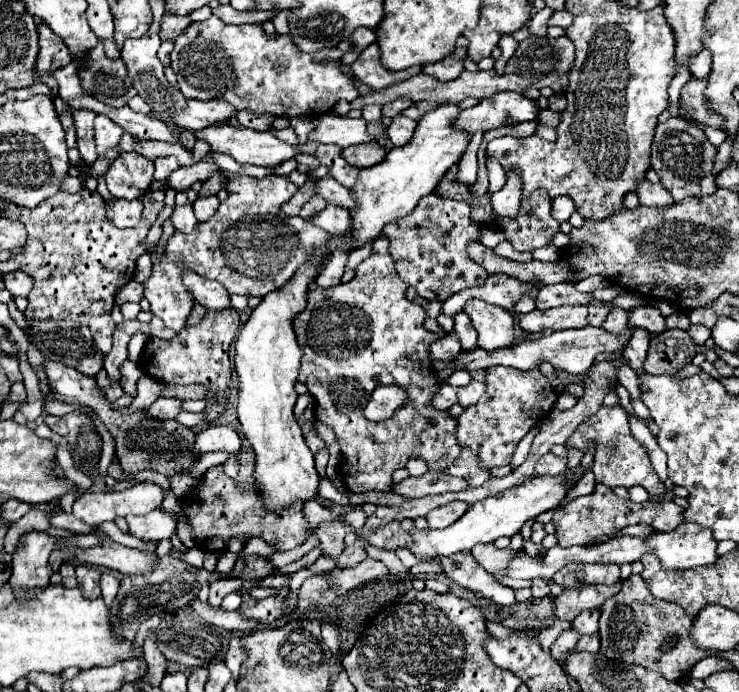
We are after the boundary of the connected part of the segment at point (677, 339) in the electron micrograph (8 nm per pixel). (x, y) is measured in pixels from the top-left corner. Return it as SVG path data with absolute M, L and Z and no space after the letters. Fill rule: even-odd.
M667 329L651 339L643 371L651 375L675 375L687 363L691 363L695 349L697 345L687 331Z

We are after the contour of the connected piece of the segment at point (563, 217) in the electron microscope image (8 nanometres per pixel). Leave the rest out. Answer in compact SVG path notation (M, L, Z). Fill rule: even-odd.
M559 197L559 199L553 199L553 205L551 205L551 211L553 211L553 217L563 223L563 221L569 221L569 217L573 215L575 211L575 205L569 197Z

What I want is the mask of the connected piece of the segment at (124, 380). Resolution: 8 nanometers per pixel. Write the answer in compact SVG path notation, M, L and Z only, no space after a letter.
M125 361L123 365L121 365L121 387L123 387L123 391L127 393L127 395L131 395L131 397L135 397L135 385L137 385L137 379L143 375L143 371L141 371L141 367L137 365L137 363L133 363L133 361Z

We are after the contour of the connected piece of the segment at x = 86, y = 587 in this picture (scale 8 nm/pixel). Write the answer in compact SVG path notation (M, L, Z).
M77 565L75 567L79 587L83 591L85 599L97 599L101 595L99 589L99 579L101 579L101 569L95 565Z

